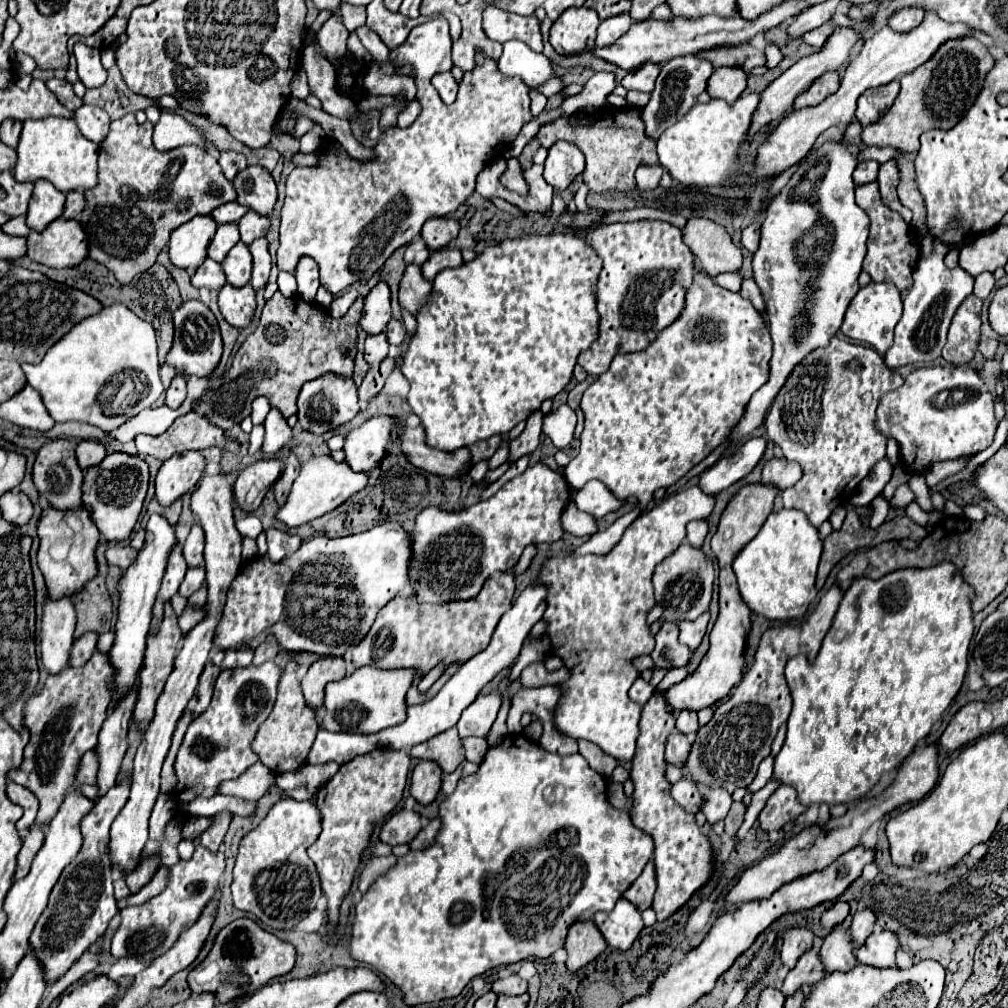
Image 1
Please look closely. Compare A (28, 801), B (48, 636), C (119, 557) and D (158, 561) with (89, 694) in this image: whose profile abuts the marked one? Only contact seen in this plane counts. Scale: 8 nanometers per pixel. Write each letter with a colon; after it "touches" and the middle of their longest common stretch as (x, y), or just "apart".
A: touches (33, 794)
B: touches (59, 672)
C: apart
D: touches (113, 674)

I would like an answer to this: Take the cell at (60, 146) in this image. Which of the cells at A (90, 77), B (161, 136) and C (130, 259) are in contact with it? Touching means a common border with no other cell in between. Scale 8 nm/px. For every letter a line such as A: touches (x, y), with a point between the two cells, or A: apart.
A: apart
B: apart
C: touches (97, 170)

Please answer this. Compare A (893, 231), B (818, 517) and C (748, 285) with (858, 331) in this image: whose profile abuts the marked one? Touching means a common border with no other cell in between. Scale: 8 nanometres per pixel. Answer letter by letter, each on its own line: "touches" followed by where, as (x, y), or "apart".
A: touches (890, 283)
B: touches (870, 346)
C: apart

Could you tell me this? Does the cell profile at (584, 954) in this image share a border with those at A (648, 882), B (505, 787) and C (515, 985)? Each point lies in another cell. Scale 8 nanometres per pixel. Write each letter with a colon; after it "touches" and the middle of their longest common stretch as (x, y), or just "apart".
A: apart
B: touches (572, 924)
C: apart

